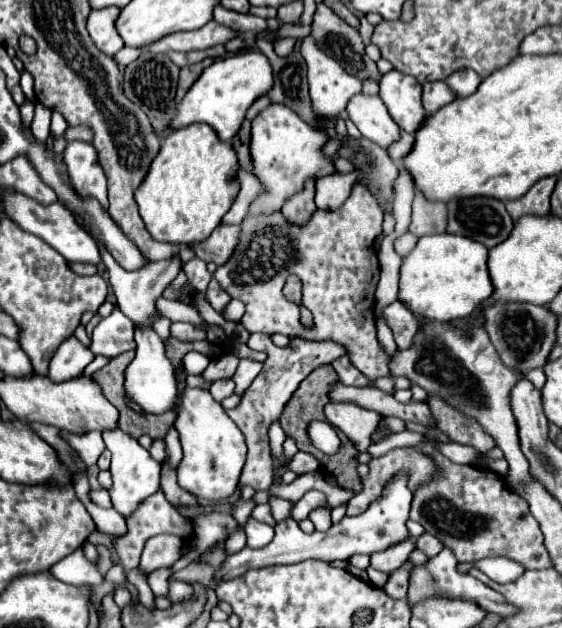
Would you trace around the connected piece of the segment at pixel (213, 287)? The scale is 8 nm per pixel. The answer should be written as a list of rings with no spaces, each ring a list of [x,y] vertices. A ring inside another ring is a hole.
[[[215,278],[211,280],[211,284],[209,284],[207,292],[205,292],[205,298],[209,300],[209,304],[211,304],[217,312],[221,312],[221,310],[229,304],[229,300],[231,300],[231,298],[223,292],[223,288],[219,288],[219,284],[217,284]]]

